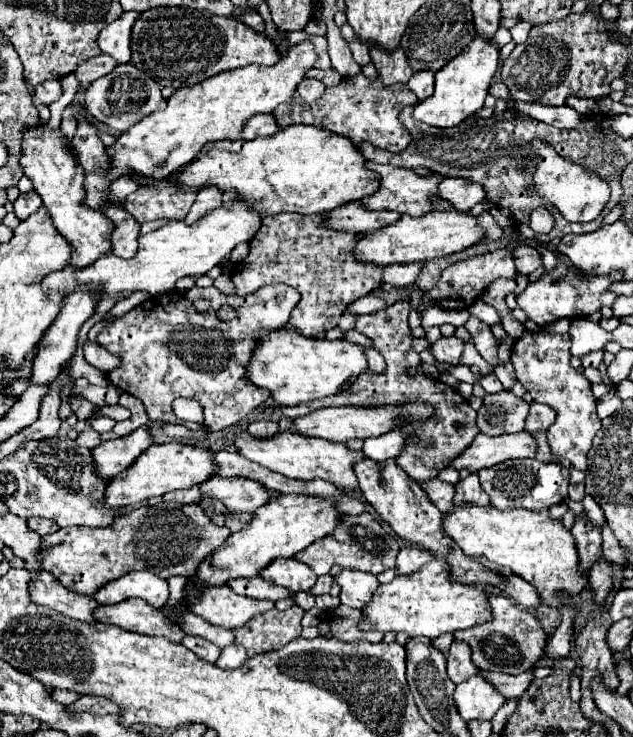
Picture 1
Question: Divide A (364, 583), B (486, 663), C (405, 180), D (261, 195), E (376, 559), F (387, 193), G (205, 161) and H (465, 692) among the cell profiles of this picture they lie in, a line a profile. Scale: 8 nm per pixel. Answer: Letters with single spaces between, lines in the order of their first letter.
A
B
C F
D G
E
H

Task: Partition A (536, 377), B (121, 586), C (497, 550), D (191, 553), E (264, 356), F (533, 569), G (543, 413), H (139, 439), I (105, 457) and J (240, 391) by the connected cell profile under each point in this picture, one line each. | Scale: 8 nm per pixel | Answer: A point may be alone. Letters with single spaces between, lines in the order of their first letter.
A
B
C F
D
E
G
H I
J

